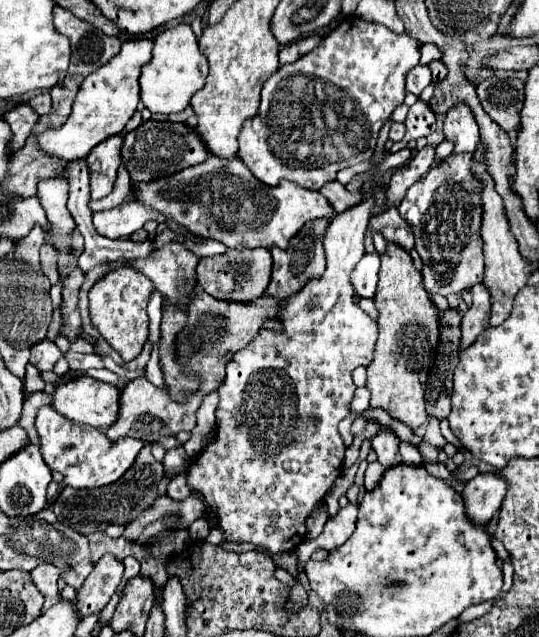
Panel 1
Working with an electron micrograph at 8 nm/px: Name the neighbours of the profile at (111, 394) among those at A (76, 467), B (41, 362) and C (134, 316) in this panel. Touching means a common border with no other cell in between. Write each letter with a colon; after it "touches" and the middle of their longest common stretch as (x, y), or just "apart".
A: touches (72, 420)
B: apart
C: apart

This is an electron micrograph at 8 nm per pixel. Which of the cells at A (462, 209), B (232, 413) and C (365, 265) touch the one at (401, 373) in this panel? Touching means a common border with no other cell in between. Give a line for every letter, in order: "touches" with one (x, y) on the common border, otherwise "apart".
A: touches (423, 284)
B: touches (375, 344)
C: touches (378, 275)

